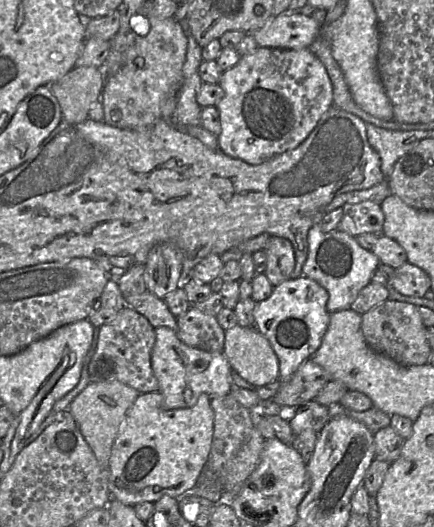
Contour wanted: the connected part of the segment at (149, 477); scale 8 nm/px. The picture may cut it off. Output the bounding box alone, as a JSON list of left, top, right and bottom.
[109,391,214,505]

